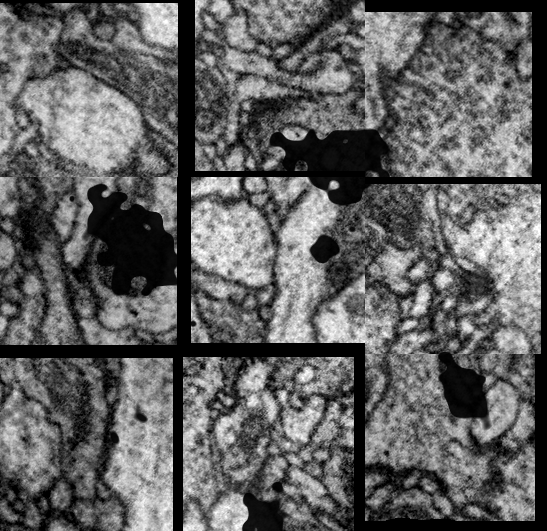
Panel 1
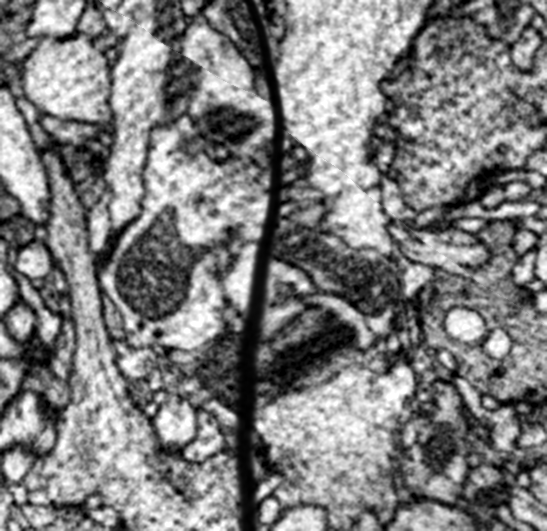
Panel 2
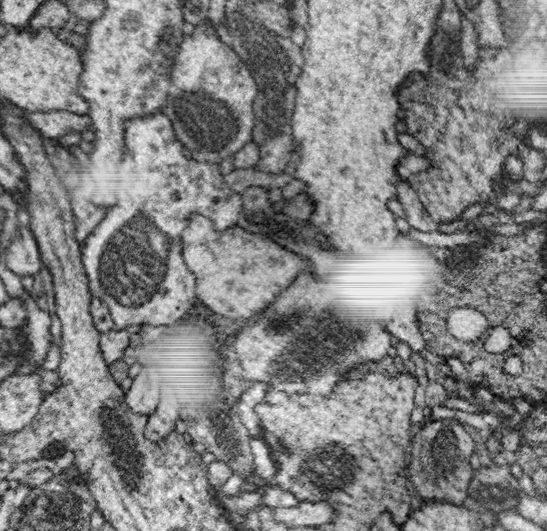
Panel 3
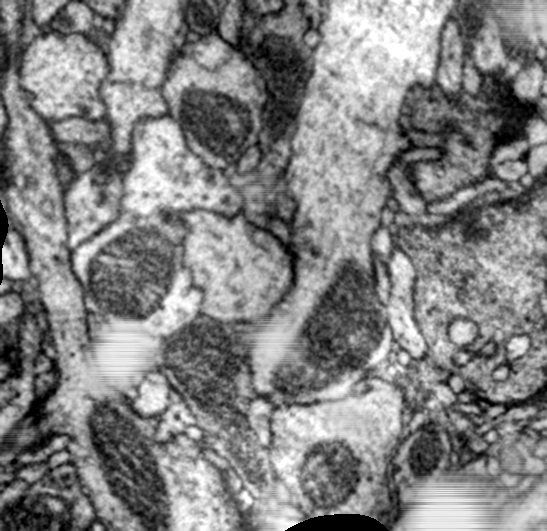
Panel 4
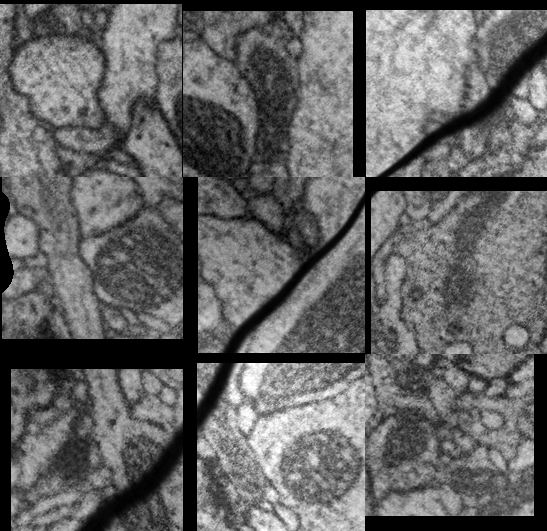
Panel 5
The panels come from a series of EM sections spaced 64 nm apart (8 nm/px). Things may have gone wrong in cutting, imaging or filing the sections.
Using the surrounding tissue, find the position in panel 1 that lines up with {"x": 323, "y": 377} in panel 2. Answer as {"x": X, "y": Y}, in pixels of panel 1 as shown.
{"x": 511, "y": 203}

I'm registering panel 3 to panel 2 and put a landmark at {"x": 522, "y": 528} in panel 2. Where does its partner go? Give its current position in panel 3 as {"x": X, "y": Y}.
{"x": 520, "y": 524}

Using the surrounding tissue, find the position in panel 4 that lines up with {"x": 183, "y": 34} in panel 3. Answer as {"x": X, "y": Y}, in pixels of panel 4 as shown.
{"x": 195, "y": 44}

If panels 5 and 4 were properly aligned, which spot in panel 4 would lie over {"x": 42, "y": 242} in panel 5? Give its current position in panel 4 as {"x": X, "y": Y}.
{"x": 33, "y": 256}

